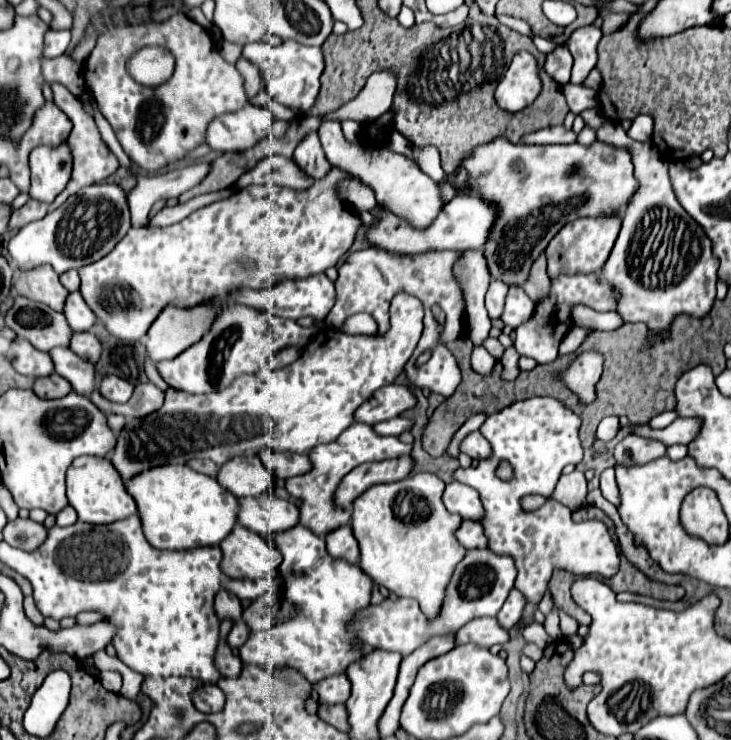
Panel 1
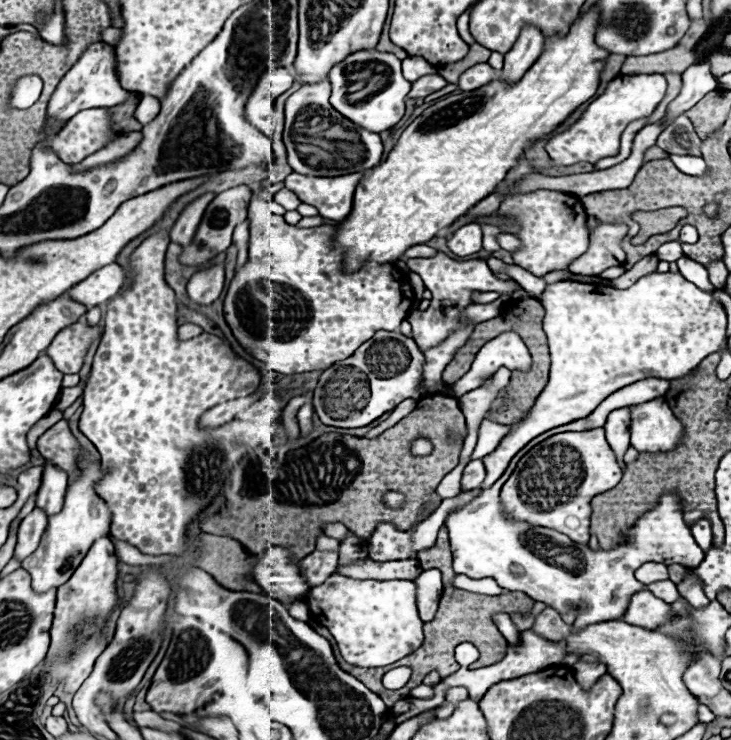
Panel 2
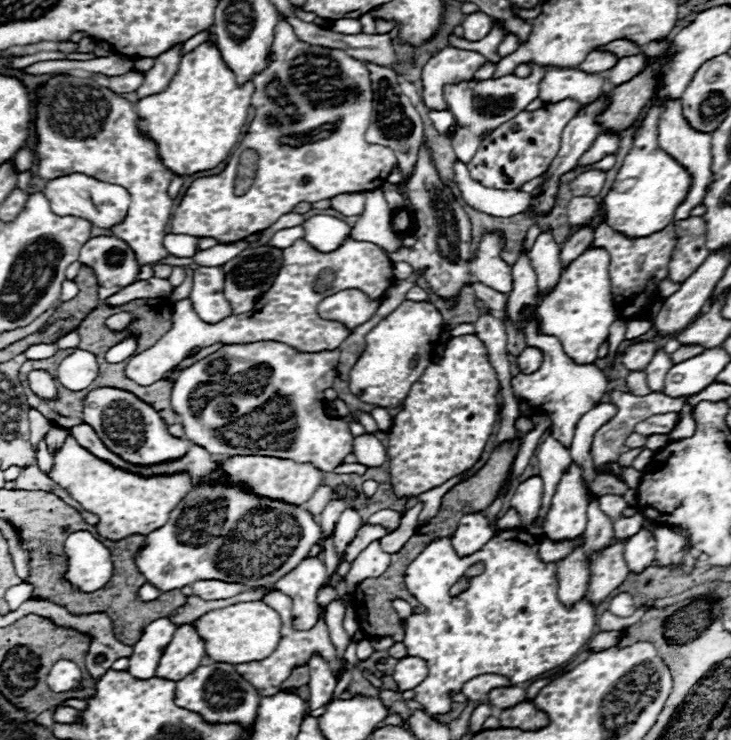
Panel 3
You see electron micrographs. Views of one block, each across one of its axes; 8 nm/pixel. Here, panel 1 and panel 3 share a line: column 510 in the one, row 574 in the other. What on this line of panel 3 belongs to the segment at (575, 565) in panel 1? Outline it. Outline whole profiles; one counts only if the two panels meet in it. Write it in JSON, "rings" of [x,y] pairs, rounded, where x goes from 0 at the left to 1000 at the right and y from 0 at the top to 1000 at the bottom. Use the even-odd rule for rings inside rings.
{"rings":[[[717,714],[684,716],[684,719],[681,719],[670,732],[665,732],[654,746],[648,746],[648,749],[643,749],[643,751],[637,751],[637,754],[629,754],[629,751],[621,746],[621,741],[618,741],[616,727],[605,724],[605,727],[594,727],[594,730],[572,749],[572,754],[566,754],[566,757],[561,759],[561,765],[555,768],[555,776],[553,776],[553,789],[555,789],[555,797],[583,822],[583,827],[580,827],[580,830],[566,830],[566,832],[561,832],[551,841],[554,851],[553,870],[555,870],[555,876],[558,876],[558,881],[561,881],[564,886],[580,889],[580,892],[583,892],[583,900],[585,900],[585,916],[583,916],[577,924],[572,924],[572,927],[566,930],[566,935],[569,935],[566,946],[575,949],[575,957],[577,957],[580,962],[585,962],[585,965],[607,965],[607,962],[613,962],[613,959],[616,959],[616,951],[618,951],[618,946],[616,946],[613,938],[616,938],[616,935],[629,935],[632,922],[637,922],[637,916],[648,916],[648,914],[654,914],[654,911],[689,911],[692,916],[698,916],[700,924],[714,924],[714,922],[725,919],[725,916],[733,916],[733,914],[739,914],[739,911],[744,911],[744,908],[750,908],[750,905],[755,905],[755,903],[761,903],[761,900],[777,895],[777,892],[780,892],[782,886],[788,886],[788,884],[793,881],[793,876],[810,862],[810,854],[813,854],[813,846],[815,846],[815,822],[807,816],[807,811],[804,811],[802,805],[799,805],[796,811],[791,811],[780,824],[763,811],[763,803],[761,803],[761,797],[763,797],[761,759],[750,759],[750,762],[747,762],[747,759],[739,757],[739,751],[736,751],[739,735],[736,735],[736,732],[739,732],[739,730],[736,730],[733,724],[728,724],[728,722],[725,722],[722,716],[717,716]],[[651,759],[662,759],[665,770],[662,770],[659,776],[643,781],[640,797],[635,797],[635,800],[627,803],[627,805],[616,805],[616,795],[618,795],[618,792],[637,776],[637,770],[640,770],[646,762],[651,762]]]}

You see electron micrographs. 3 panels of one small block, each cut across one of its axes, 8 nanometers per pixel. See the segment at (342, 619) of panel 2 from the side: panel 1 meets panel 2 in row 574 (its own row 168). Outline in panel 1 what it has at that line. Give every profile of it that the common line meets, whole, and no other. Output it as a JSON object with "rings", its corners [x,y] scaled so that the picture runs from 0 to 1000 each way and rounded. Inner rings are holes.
{"rings":[[[454,224],[446,241],[430,243],[419,257],[386,254],[386,251],[337,251],[320,259],[309,270],[298,270],[282,281],[263,286],[244,303],[227,308],[194,305],[181,308],[159,335],[145,343],[140,351],[112,359],[109,370],[109,397],[131,430],[145,441],[150,451],[167,459],[192,459],[200,454],[205,438],[227,414],[263,416],[293,400],[306,400],[320,389],[372,389],[394,376],[421,376],[430,370],[446,368],[451,359],[460,359],[462,351],[479,338],[495,297],[487,292],[482,278],[465,268],[462,249],[468,243],[484,241],[462,224]],[[142,389],[164,389],[178,395],[178,411],[150,414],[142,405]]]}

